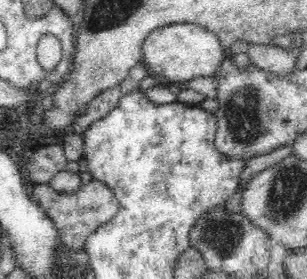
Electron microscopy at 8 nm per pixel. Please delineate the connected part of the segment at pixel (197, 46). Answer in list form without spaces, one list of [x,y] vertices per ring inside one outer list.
[[[170,24],[156,29],[142,44],[141,59],[152,77],[179,85],[194,78],[214,77],[226,54],[223,43],[210,29],[198,24]]]

